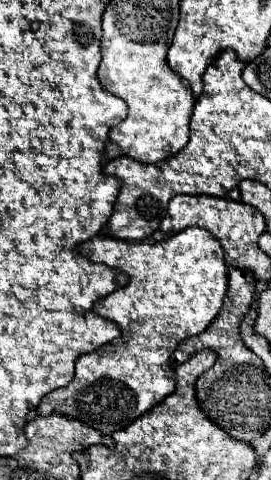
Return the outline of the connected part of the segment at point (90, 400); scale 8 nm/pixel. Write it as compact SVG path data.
M188 227L160 243L130 243L114 239L114 245L116 255L112 267L124 271L130 281L126 287L120 287L114 293L98 299L94 303L94 311L118 323L122 337L116 339L116 347L111 343L78 357L74 379L66 387L48 393L36 409L38 415L62 413L66 417L78 419L102 431L104 435L124 429L176 389L176 371L174 363L170 361L172 353L180 341L200 335L208 329L208 325L220 313L224 295L228 291L228 267L224 263L224 249L206 229Z

